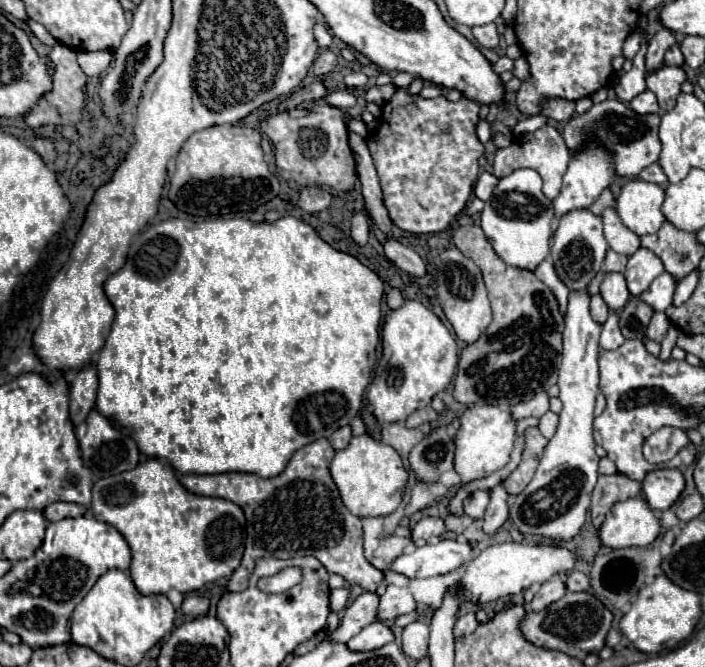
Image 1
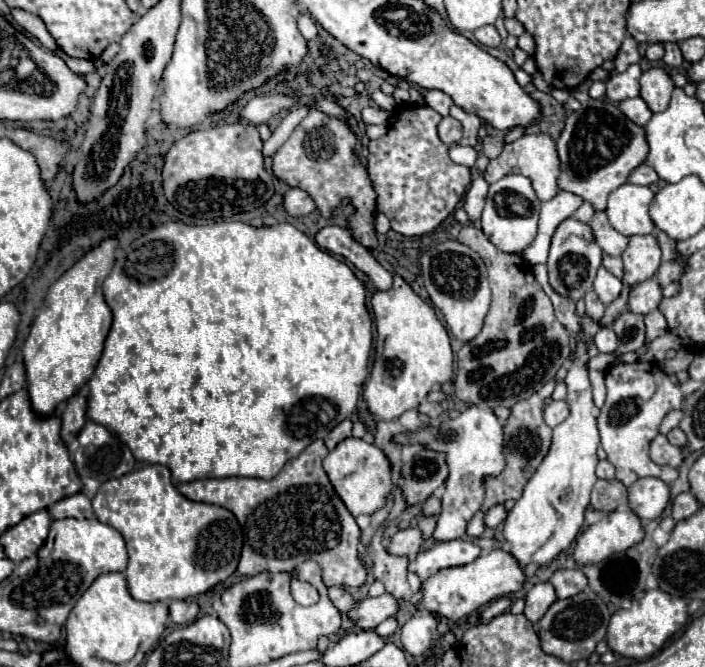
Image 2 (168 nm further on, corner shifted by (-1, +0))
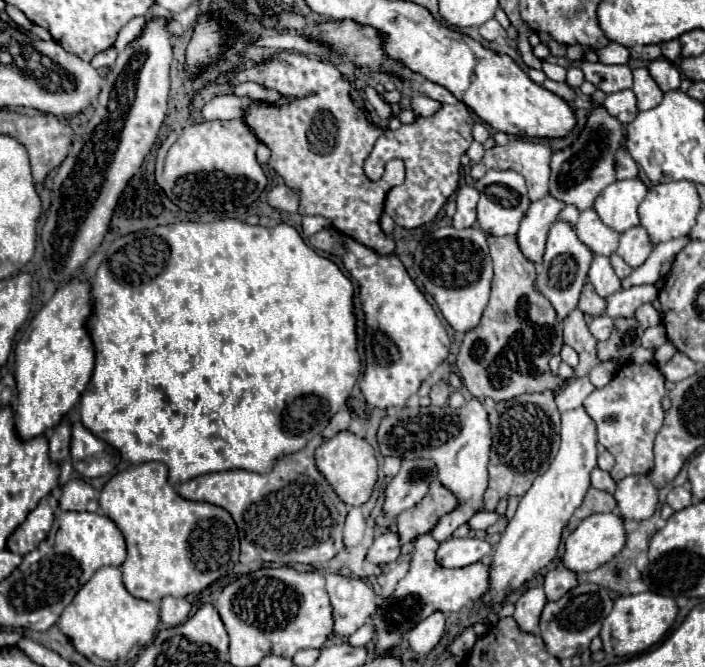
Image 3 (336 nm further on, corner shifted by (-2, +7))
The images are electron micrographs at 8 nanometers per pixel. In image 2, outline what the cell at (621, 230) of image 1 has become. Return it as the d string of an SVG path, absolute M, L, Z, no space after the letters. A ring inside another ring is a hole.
M597 211L597 213L593 215L589 227L591 227L593 235L595 235L595 243L601 247L601 251L603 251L605 255L619 257L619 255L625 251L629 239L627 239L625 235L617 233L617 231L609 225L607 215L605 215L603 211Z

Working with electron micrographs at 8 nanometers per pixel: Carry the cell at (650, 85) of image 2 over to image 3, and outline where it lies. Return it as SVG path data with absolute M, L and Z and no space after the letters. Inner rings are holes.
M648 68L634 70L634 88L632 90L634 90L636 100L638 100L638 110L650 110L650 108L658 106L660 100L664 98L664 92L654 82Z

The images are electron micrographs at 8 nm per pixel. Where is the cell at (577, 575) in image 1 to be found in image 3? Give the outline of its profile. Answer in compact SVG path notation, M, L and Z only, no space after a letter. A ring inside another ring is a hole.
M558 566L554 570L550 570L544 578L544 592L548 596L548 600L558 600L560 596L564 596L568 590L572 590L578 584L578 578L572 570Z

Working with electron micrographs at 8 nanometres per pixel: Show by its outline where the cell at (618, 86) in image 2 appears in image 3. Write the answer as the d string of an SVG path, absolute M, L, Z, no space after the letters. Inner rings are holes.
M586 58L580 62L580 68L588 82L600 88L606 94L620 92L632 88L632 70L630 66L606 66L606 64L592 64Z

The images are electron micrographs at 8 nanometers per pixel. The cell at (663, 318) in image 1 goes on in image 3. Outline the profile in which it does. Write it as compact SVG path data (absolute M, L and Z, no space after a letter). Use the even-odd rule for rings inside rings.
M642 304L642 306L636 310L636 314L634 314L634 316L638 318L638 322L640 322L640 326L642 326L642 328L658 326L658 324L662 322L660 312L658 312L652 304Z

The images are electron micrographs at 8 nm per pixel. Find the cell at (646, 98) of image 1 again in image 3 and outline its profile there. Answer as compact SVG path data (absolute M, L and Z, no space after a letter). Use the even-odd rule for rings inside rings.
M622 90L622 92L614 92L608 94L604 100L604 108L608 108L608 112L612 116L616 116L620 122L628 124L636 118L638 108L636 108L636 96L632 90Z

